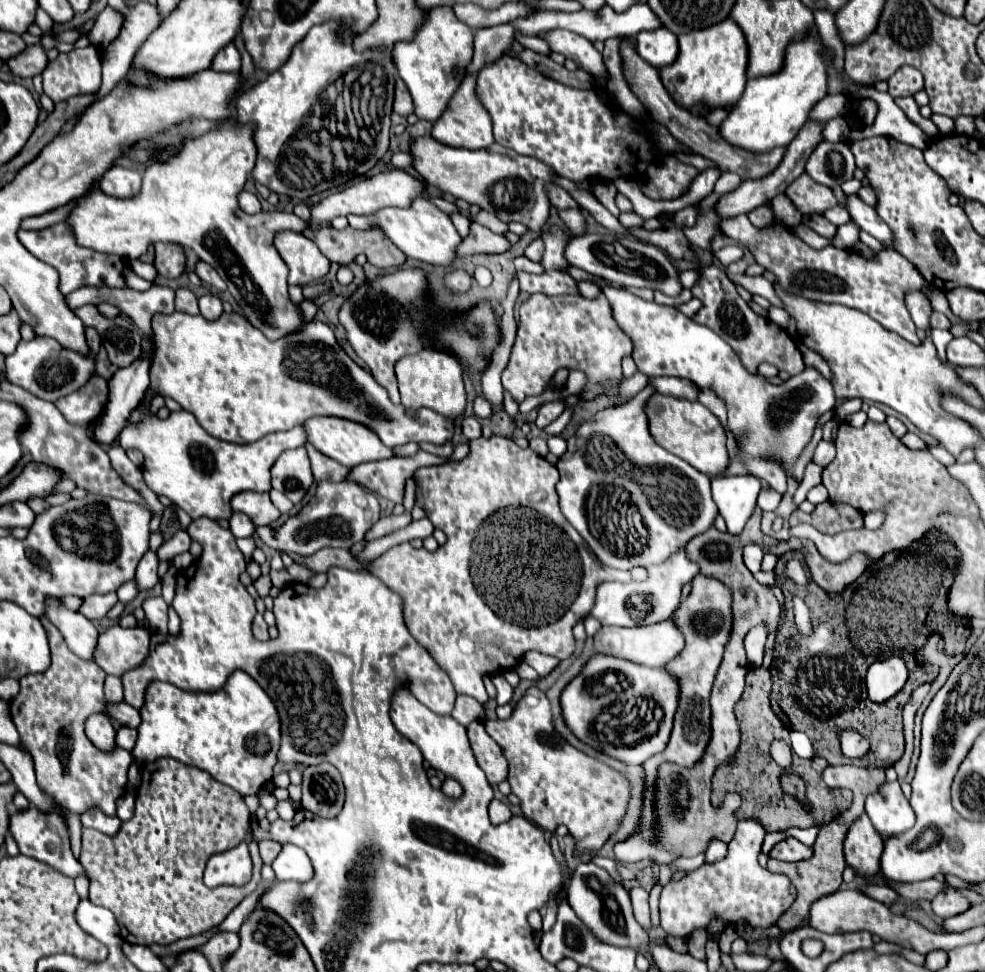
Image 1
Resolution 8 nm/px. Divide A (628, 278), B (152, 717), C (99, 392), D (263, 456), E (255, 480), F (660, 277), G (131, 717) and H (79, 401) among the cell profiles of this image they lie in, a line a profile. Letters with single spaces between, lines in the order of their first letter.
A F
B
C H
D E
G

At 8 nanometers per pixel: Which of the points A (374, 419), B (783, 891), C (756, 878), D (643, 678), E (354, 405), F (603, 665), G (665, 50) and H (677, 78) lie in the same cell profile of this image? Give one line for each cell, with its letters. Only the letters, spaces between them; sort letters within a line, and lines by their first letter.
A E
B C
D F
G
H

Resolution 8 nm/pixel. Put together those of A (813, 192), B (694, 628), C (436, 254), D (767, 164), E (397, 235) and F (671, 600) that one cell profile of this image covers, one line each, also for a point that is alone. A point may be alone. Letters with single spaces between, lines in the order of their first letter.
A
B
C E
D
F

